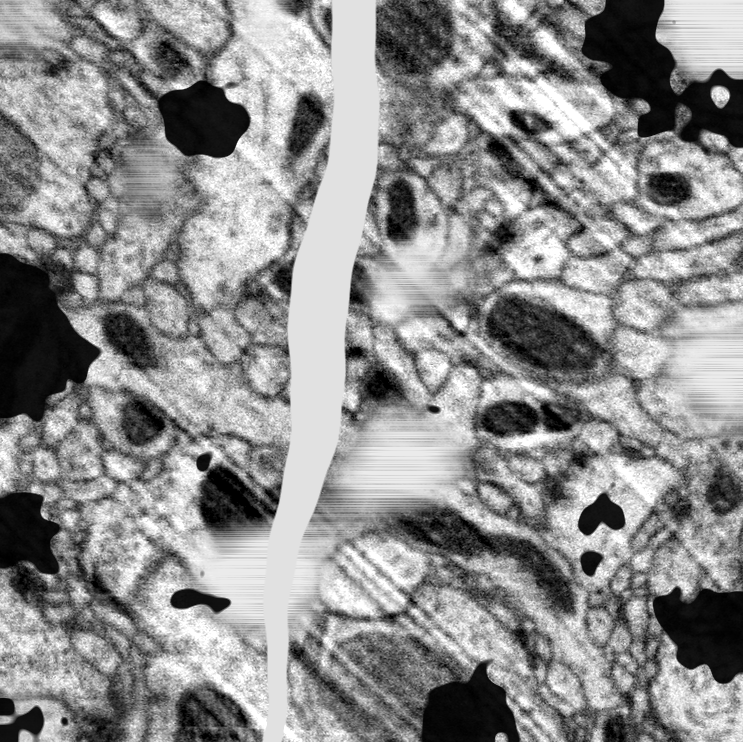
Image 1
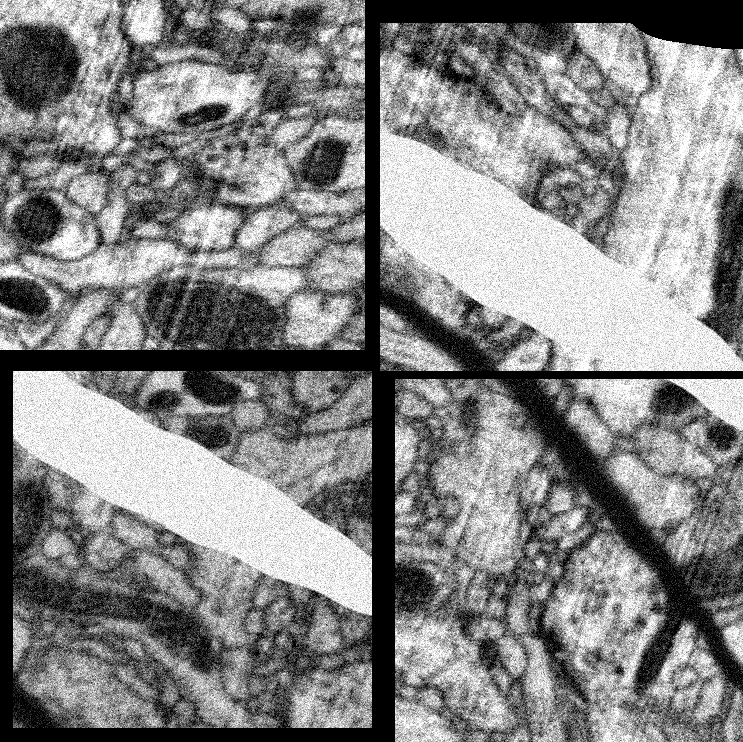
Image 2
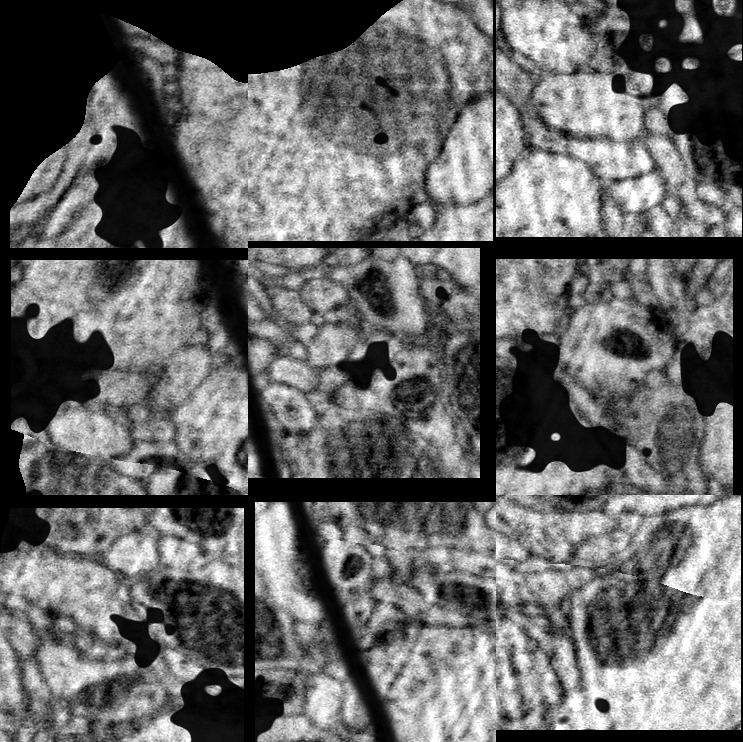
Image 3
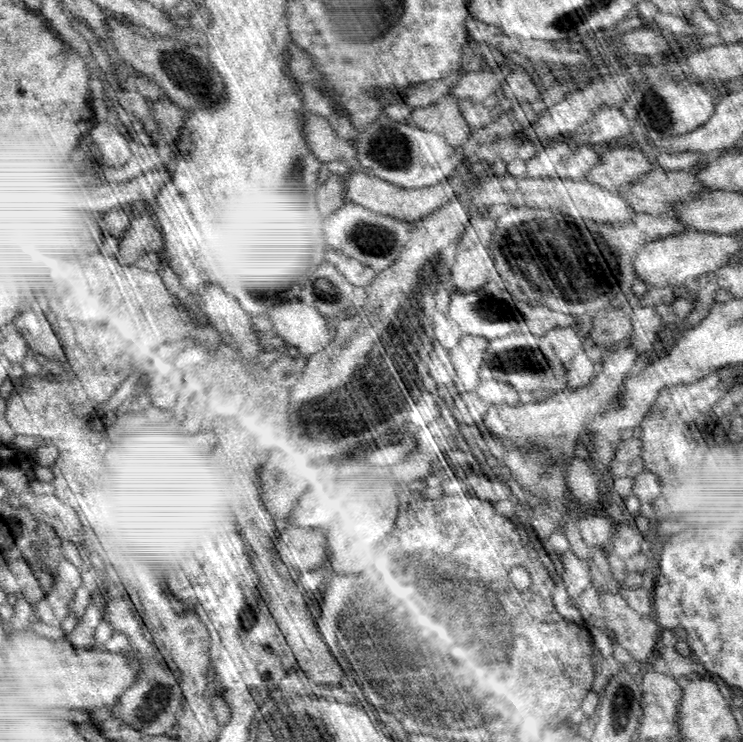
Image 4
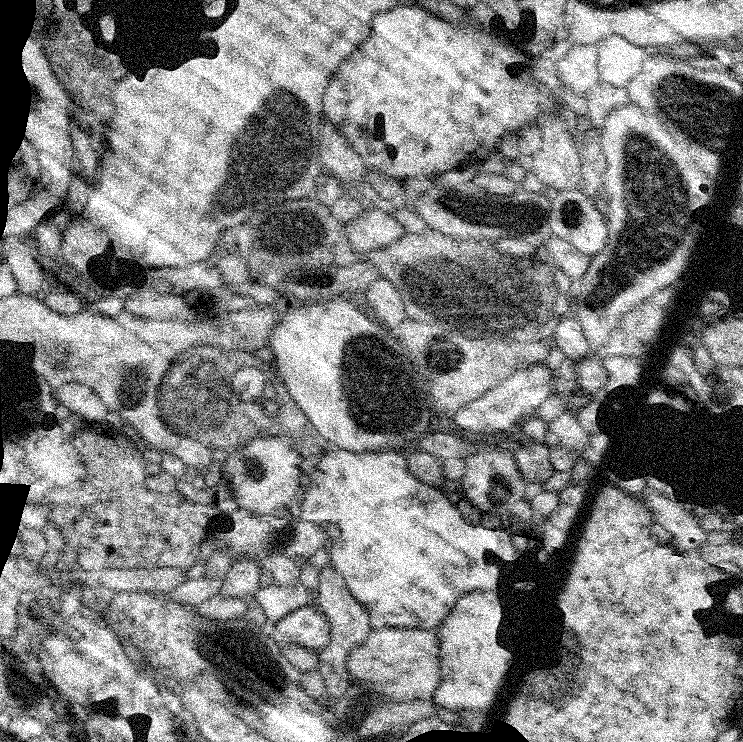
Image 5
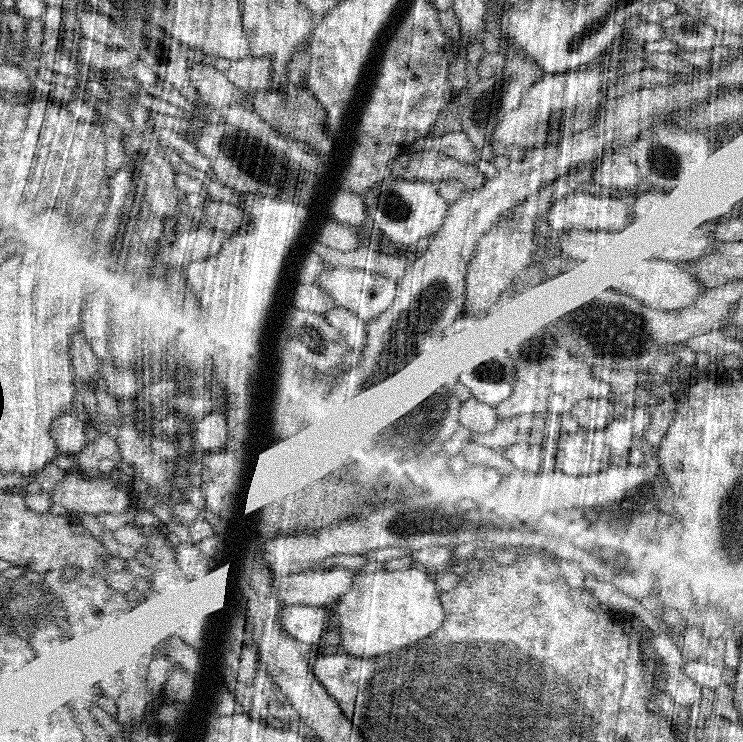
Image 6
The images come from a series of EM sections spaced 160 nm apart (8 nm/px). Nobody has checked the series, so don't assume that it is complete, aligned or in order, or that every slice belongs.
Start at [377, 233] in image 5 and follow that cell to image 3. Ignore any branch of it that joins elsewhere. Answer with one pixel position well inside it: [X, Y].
[492, 566]

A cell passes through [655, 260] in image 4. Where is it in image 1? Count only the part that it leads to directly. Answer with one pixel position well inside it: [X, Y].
[638, 355]

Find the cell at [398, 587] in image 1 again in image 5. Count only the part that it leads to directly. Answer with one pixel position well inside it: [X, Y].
[483, 642]

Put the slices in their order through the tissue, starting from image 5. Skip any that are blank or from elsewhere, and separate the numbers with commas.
5, 3, 6, 4, 2, 1

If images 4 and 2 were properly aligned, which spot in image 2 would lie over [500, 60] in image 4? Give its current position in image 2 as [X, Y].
[171, 142]

